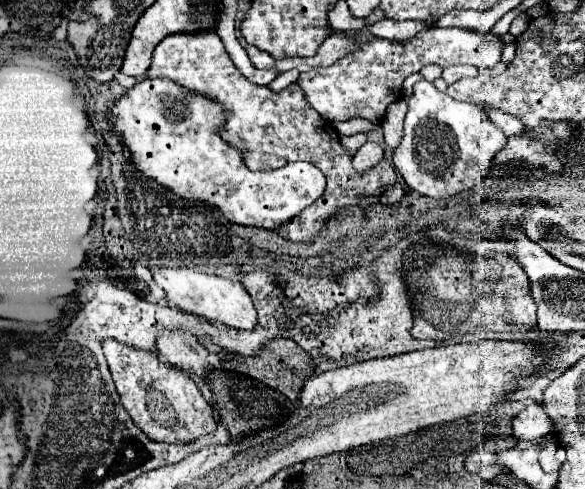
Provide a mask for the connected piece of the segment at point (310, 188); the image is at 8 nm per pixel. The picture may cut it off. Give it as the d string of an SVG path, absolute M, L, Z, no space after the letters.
M145 78L143 82L125 90L115 106L107 110L107 122L121 144L129 148L131 162L145 178L155 180L159 186L177 194L185 202L203 202L205 206L217 208L231 224L277 232L325 192L325 176L308 162L289 162L269 172L251 172L241 160L241 150L225 142L221 136L221 126L227 122L223 106L205 94L197 94L185 86L179 86L177 82L171 82L169 78Z

